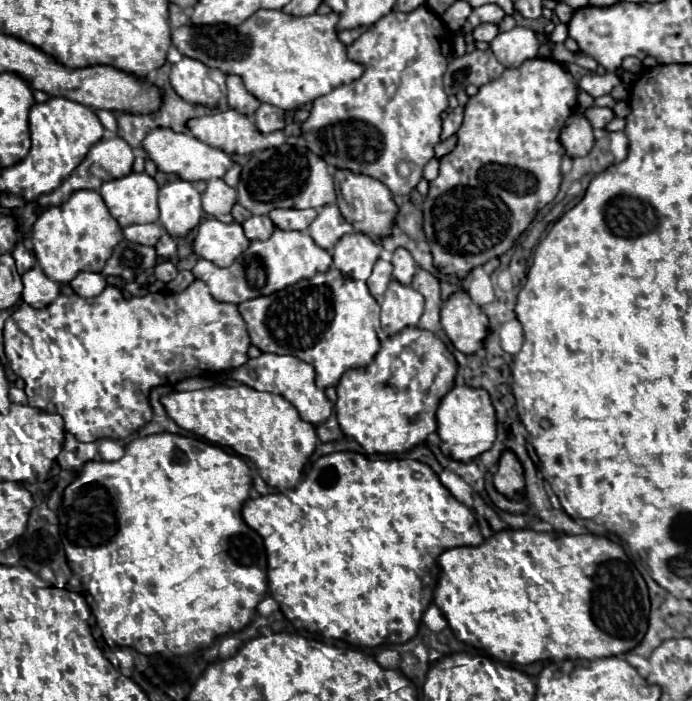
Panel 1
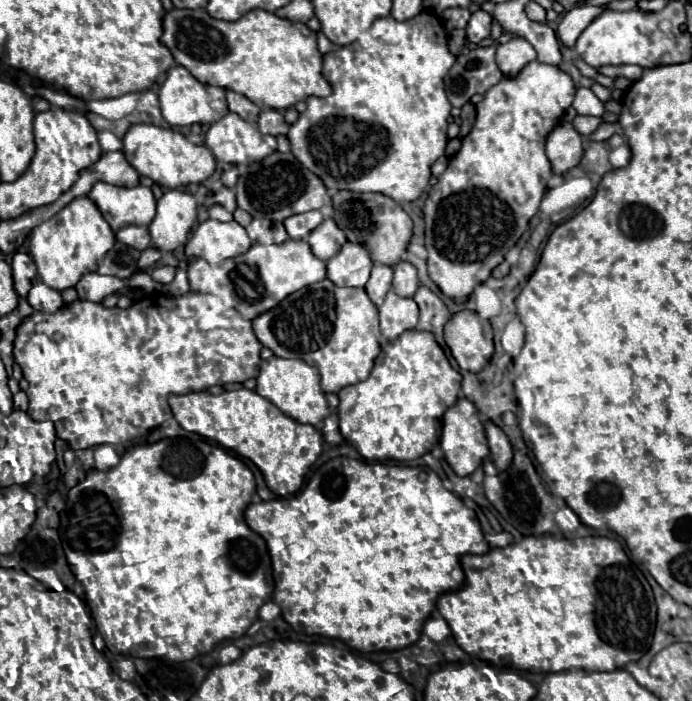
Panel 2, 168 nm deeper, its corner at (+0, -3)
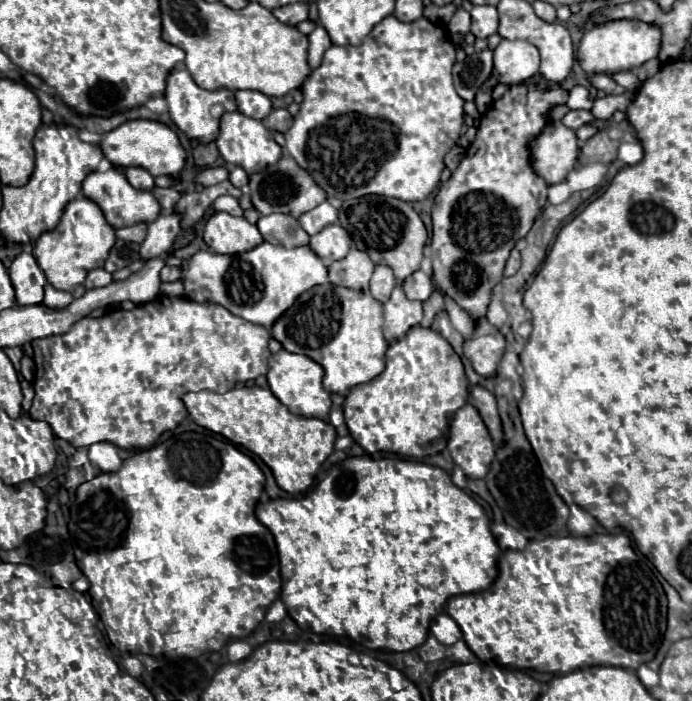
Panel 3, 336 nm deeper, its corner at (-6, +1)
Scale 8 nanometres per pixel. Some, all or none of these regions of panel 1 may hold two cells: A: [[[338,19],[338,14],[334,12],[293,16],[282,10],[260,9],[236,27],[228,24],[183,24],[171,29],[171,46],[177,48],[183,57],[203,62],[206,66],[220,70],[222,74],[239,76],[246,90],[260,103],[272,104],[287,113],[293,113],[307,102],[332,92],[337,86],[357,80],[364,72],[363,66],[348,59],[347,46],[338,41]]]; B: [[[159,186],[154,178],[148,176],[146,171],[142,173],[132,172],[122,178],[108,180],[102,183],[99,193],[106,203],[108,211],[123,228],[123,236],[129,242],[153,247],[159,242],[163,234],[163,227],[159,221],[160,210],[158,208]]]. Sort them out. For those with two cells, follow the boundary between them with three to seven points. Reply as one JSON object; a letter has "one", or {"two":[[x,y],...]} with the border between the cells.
{"A":"one","B":{"two":[[157,222],[133,223],[123,229]]}}

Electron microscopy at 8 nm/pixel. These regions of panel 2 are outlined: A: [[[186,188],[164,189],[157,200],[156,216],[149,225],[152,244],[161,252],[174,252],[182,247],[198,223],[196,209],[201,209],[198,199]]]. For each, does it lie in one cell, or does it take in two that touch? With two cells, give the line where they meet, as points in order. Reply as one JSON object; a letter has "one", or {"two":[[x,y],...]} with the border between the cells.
{"A":"one"}

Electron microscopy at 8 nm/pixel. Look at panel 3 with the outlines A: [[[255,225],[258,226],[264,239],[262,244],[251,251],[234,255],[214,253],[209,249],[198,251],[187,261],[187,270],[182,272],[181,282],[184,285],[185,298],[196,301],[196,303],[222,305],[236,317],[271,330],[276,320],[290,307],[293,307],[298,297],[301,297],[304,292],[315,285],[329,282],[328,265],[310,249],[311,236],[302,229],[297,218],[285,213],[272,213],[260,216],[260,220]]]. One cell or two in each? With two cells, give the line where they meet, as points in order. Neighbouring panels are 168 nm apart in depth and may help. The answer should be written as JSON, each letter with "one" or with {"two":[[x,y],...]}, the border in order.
{"A":{"two":[[264,241],[281,244],[288,248],[300,245],[308,246]]}}

